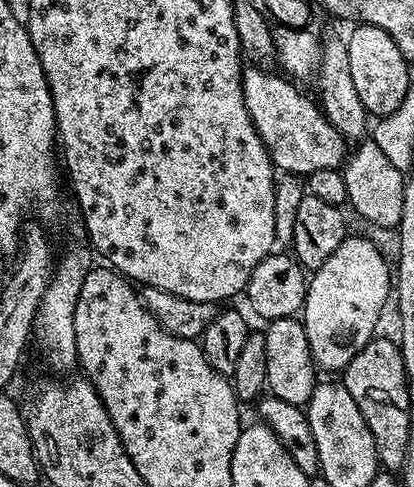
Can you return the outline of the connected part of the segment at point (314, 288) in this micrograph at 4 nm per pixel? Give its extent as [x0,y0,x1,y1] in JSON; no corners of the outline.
[300,236,392,371]

